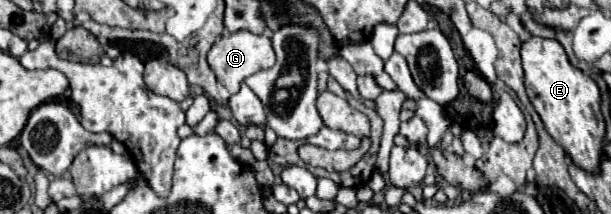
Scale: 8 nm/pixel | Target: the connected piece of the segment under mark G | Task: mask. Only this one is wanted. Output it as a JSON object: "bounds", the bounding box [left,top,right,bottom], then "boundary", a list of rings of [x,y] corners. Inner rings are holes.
{"bounds":[208,30,276,94],"boundary":[[[238,30],[234,34],[228,34],[228,36],[222,36],[208,52],[208,64],[212,68],[212,72],[216,74],[218,82],[224,84],[228,88],[230,94],[236,94],[238,92],[238,86],[252,74],[260,72],[260,70],[266,70],[270,68],[272,64],[276,62],[276,56],[272,52],[272,44],[270,44],[270,38],[268,36],[258,36],[258,34],[252,34],[248,30]]]}

